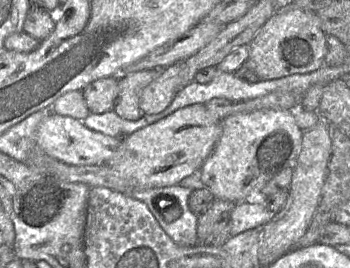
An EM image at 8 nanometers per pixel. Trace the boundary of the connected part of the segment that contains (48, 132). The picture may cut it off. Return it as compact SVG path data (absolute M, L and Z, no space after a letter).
M51 113L40 123L36 141L49 156L70 165L103 165L118 151L123 138L104 135L87 128L82 121Z

